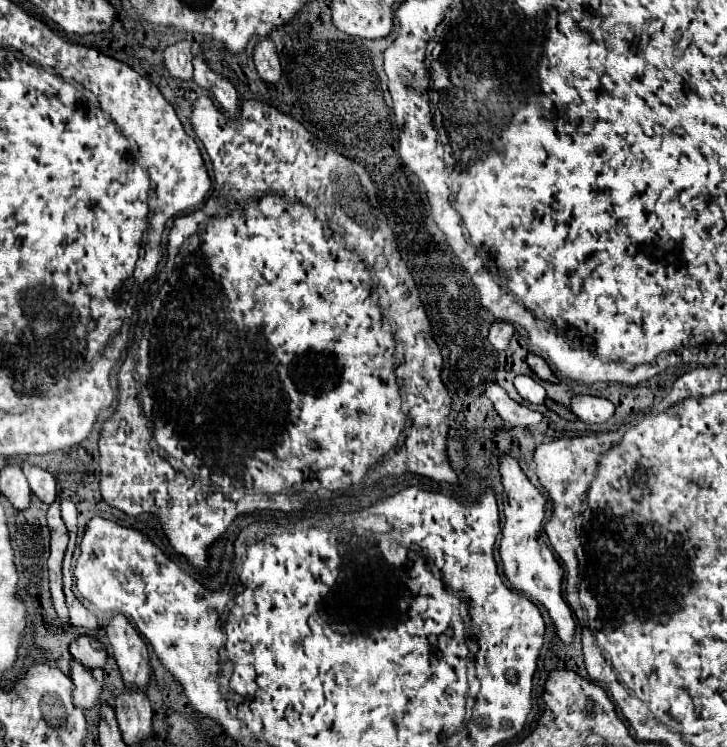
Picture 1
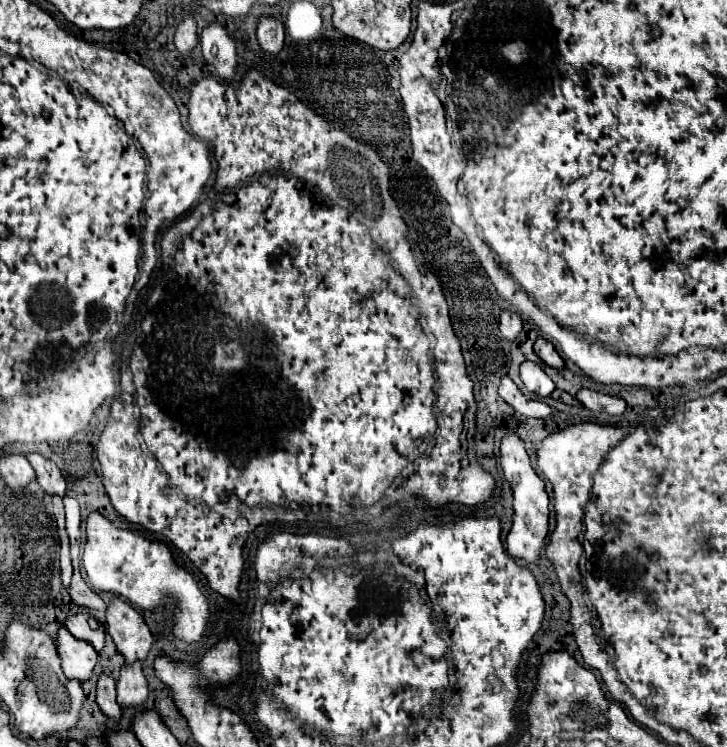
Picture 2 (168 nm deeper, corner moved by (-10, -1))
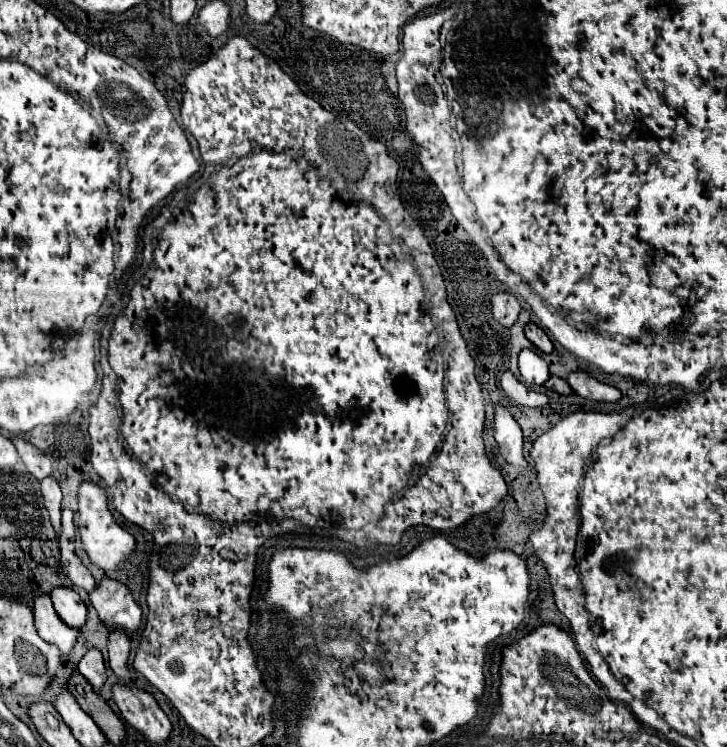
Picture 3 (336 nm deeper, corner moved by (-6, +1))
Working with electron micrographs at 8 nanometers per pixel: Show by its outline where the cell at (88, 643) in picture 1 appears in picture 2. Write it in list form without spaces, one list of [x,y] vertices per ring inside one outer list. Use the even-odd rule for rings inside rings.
[[[75,614],[75,616],[69,616],[67,618],[67,630],[77,638],[77,640],[87,640],[89,644],[93,644],[93,648],[97,652],[103,650],[105,646],[105,636],[107,636],[107,630],[105,626],[95,620],[93,616],[87,616],[87,614]]]

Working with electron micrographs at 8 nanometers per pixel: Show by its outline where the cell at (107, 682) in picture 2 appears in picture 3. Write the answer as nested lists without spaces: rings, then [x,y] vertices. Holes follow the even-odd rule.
[[[91,648],[77,664],[77,670],[95,686],[99,688],[105,682],[105,662],[97,648]]]

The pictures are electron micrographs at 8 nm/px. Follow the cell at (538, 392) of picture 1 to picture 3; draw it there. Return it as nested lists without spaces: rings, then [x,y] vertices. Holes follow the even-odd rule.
[[[521,350],[519,354],[519,370],[527,384],[543,384],[549,378],[547,362],[535,350]]]

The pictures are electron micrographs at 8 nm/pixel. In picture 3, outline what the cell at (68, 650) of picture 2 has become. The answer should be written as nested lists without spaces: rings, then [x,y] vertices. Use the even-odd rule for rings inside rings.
[[[39,592],[33,598],[33,616],[37,632],[43,640],[55,644],[63,654],[69,654],[73,644],[77,642],[77,630],[67,626],[55,612],[49,594]]]

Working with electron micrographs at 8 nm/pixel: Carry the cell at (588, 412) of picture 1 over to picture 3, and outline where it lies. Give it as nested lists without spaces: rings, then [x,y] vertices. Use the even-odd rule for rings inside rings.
[[[571,372],[567,376],[569,386],[583,398],[591,400],[607,400],[607,402],[617,402],[621,398],[621,392],[609,384],[603,384],[589,376],[587,372]]]

